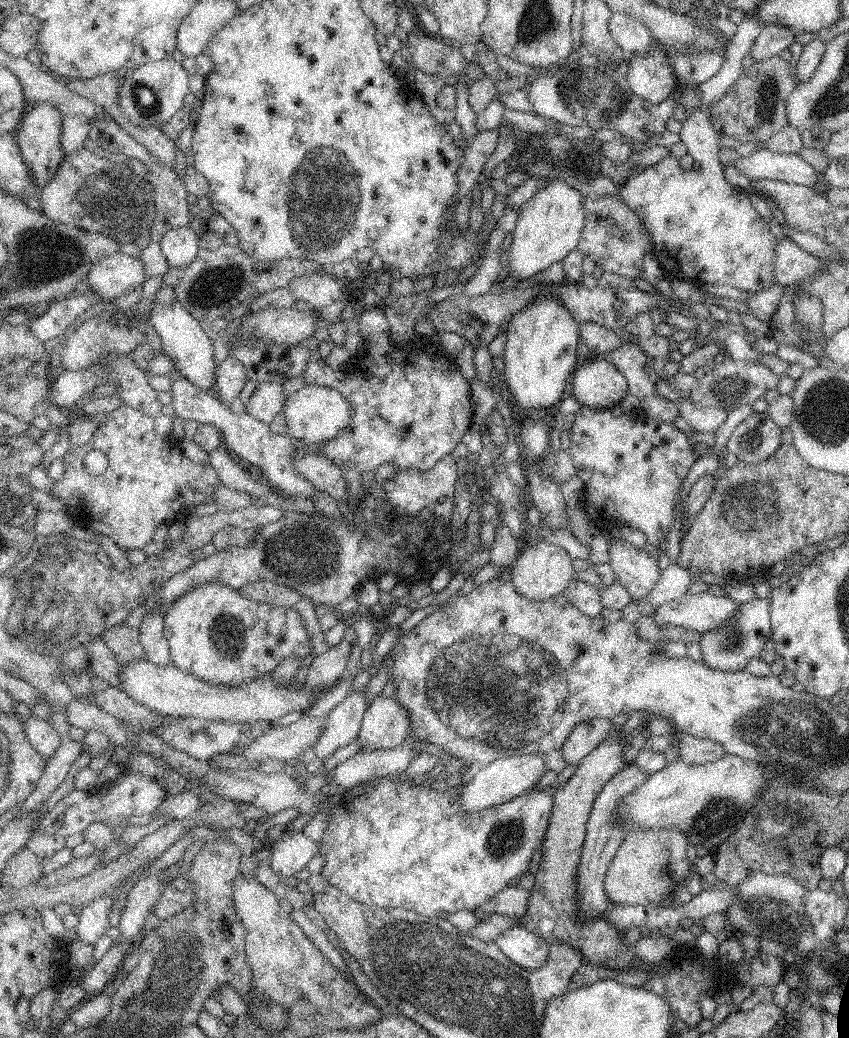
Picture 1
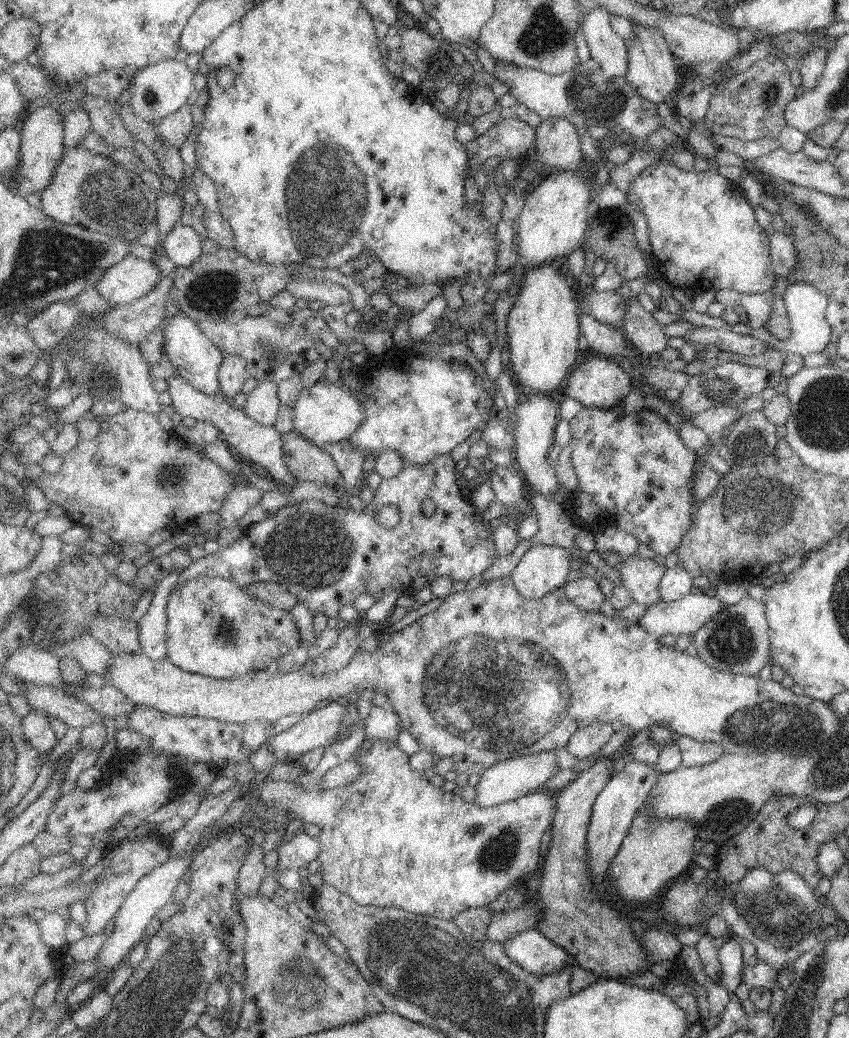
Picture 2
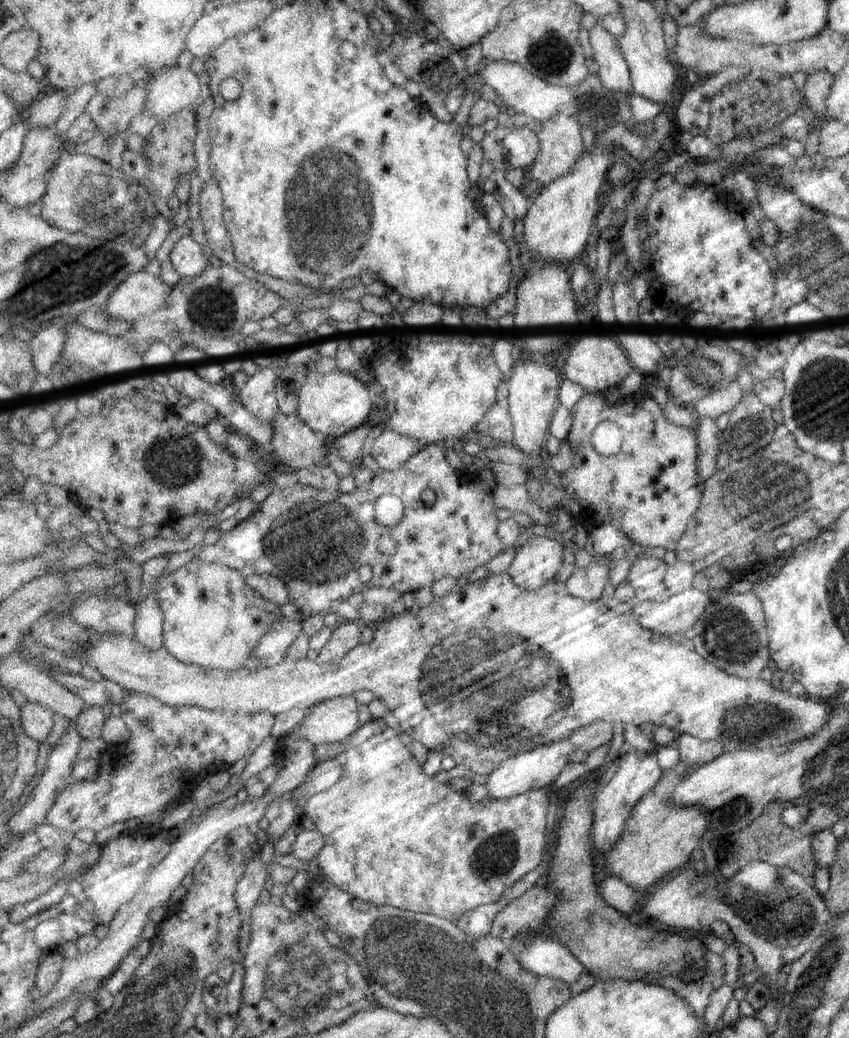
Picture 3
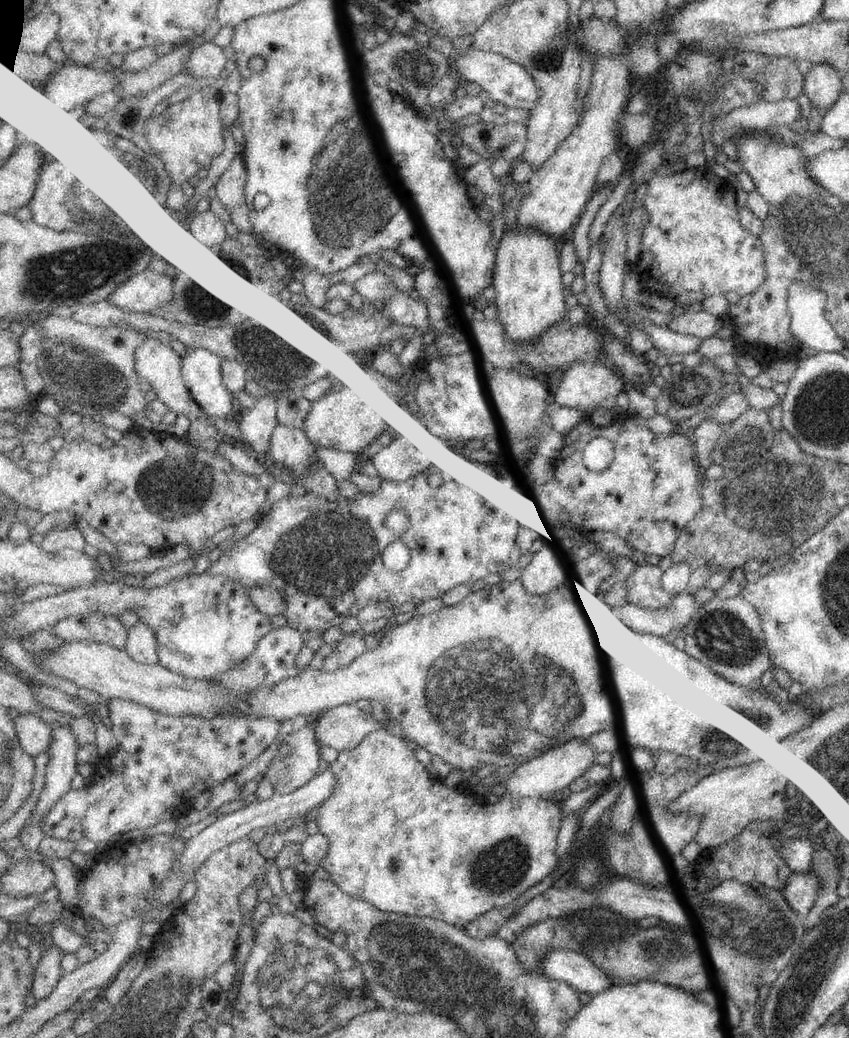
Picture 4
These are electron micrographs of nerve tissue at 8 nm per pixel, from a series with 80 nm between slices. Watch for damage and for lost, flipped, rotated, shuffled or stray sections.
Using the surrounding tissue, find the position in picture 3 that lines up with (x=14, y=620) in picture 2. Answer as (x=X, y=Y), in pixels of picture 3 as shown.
(x=13, y=608)

